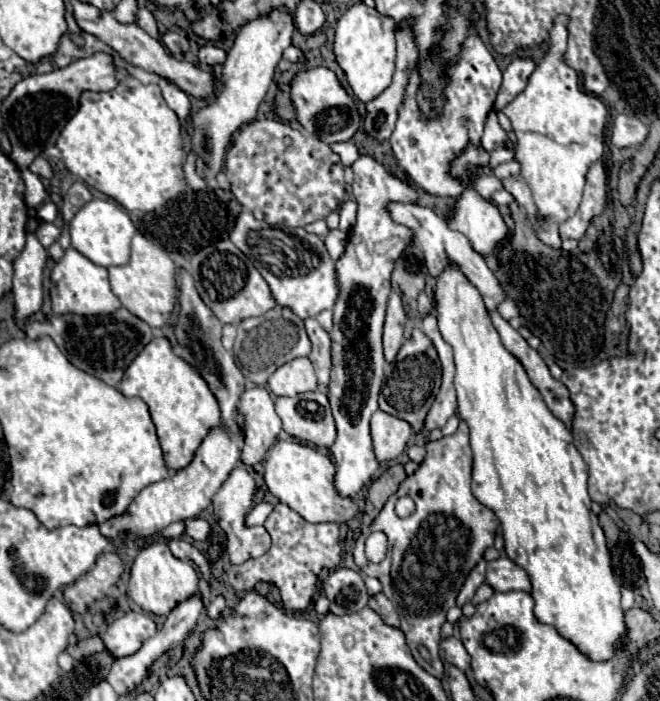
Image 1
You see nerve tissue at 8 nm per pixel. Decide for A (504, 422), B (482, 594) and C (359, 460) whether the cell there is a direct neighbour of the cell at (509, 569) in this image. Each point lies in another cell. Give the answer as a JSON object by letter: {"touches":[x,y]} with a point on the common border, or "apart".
{"A":{"touches":[523,570]},"B":{"touches":[490,586]},"C":"apart"}

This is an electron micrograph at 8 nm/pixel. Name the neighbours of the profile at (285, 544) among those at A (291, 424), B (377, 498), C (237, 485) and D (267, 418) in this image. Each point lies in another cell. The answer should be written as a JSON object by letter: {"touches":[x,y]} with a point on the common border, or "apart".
{"A":"apart","B":"apart","C":{"touches":[259,555]},"D":"apart"}

